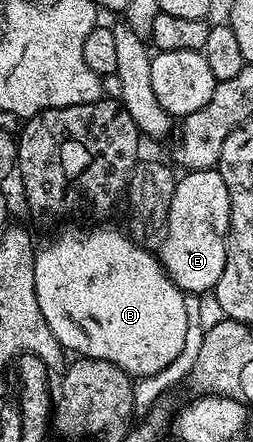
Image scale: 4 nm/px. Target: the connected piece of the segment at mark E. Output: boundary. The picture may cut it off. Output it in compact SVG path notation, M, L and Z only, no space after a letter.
M202 168L185 171L183 175L176 181L174 198L166 205L168 225L158 249L158 259L181 292L211 293L226 266L230 194L219 170Z

